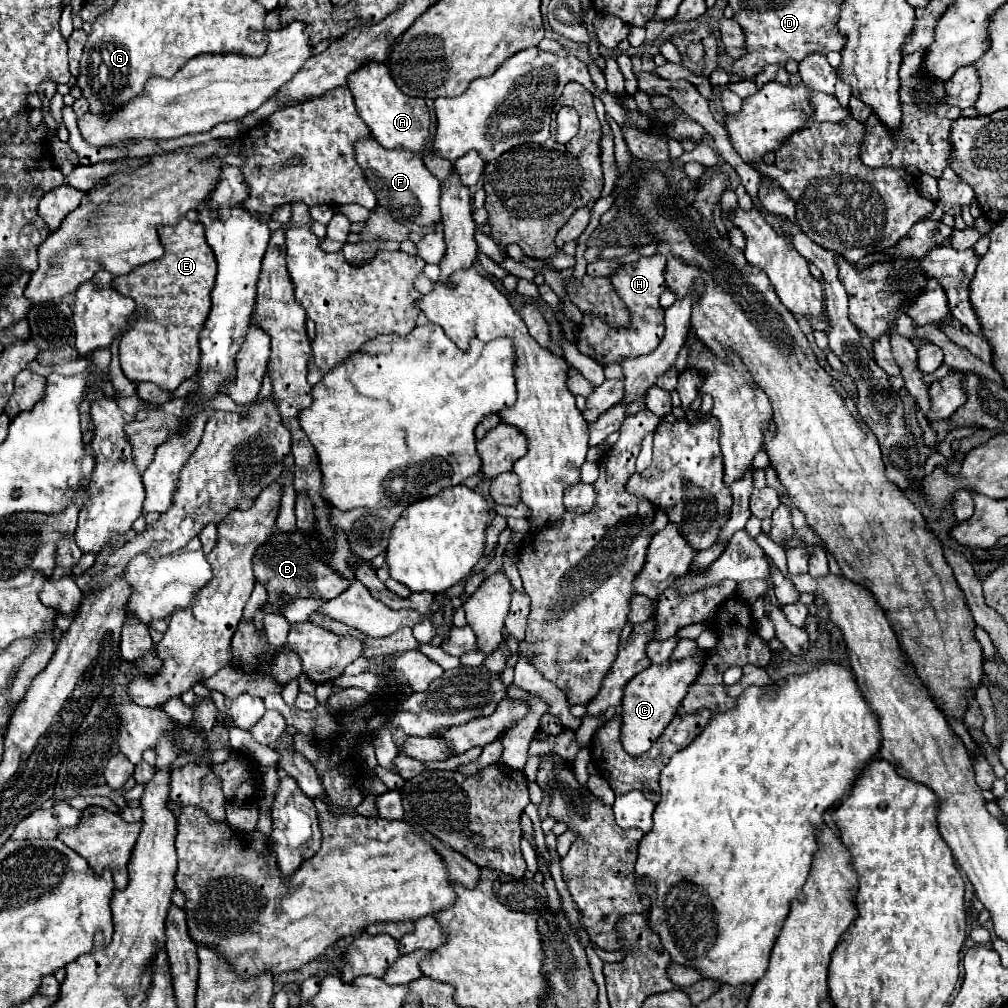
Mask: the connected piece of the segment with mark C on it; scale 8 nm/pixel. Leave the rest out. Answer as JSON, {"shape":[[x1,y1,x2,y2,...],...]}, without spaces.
{"shape":[[698,650,694,656,680,662,668,660,664,664,652,664,648,670,640,672,634,680,626,684,626,690,622,696,620,742,628,754,638,756,650,750,650,746,658,740,658,736,670,724,674,714,678,714,680,702,686,696,690,682,694,682,694,678,702,668,702,654,704,650]]}

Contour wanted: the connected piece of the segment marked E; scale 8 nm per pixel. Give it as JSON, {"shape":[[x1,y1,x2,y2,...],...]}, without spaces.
{"shape":[[180,218,176,226,158,226,160,242,164,246,164,256,136,266,132,274,116,276,112,288,136,302,138,318,130,324,120,340,120,366,128,380,132,382,154,382,162,390,174,392,184,380,192,378,200,364,200,346,198,336,210,312,210,292,216,278,216,260,212,248,204,240,204,226,200,222,190,222]]}

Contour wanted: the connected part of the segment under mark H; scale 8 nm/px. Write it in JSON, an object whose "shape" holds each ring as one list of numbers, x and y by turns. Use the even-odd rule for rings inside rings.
{"shape":[[648,256,640,258,634,264,618,266,618,272,608,276,614,292,622,298,630,312,630,324,626,328,610,326,598,314,584,314,582,324,576,326,576,344,578,350,590,358,594,358,600,366,608,366,612,362,620,364,622,358,636,358,642,354,652,352,664,334,664,310,658,304,660,294,666,290,664,286,664,266,666,258,662,256]]}

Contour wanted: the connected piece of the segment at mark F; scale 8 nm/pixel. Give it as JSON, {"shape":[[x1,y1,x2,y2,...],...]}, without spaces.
{"shape":[[360,138,354,150,356,162,362,168,368,186,374,190,378,206,386,206,394,218,408,220,418,226,430,226,440,220,440,182,424,166,418,154,410,154,410,150,386,150,378,146,374,138]]}

